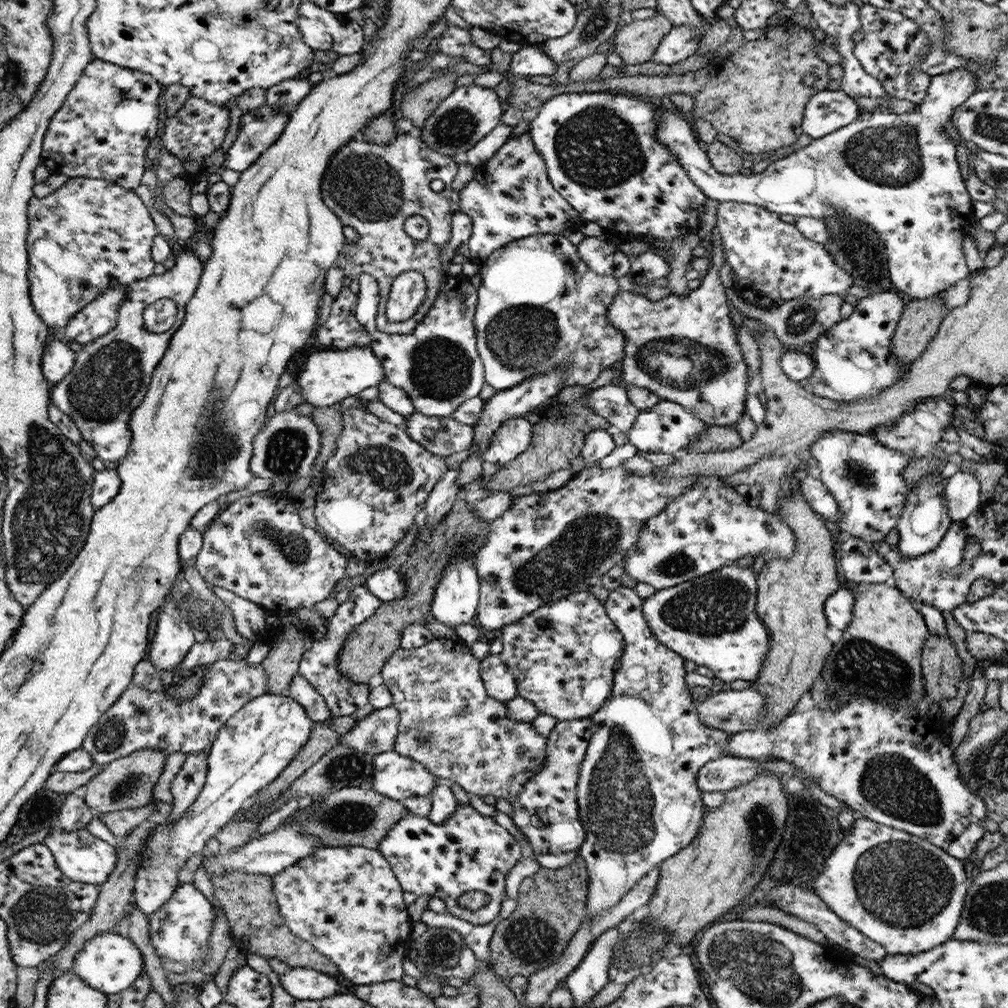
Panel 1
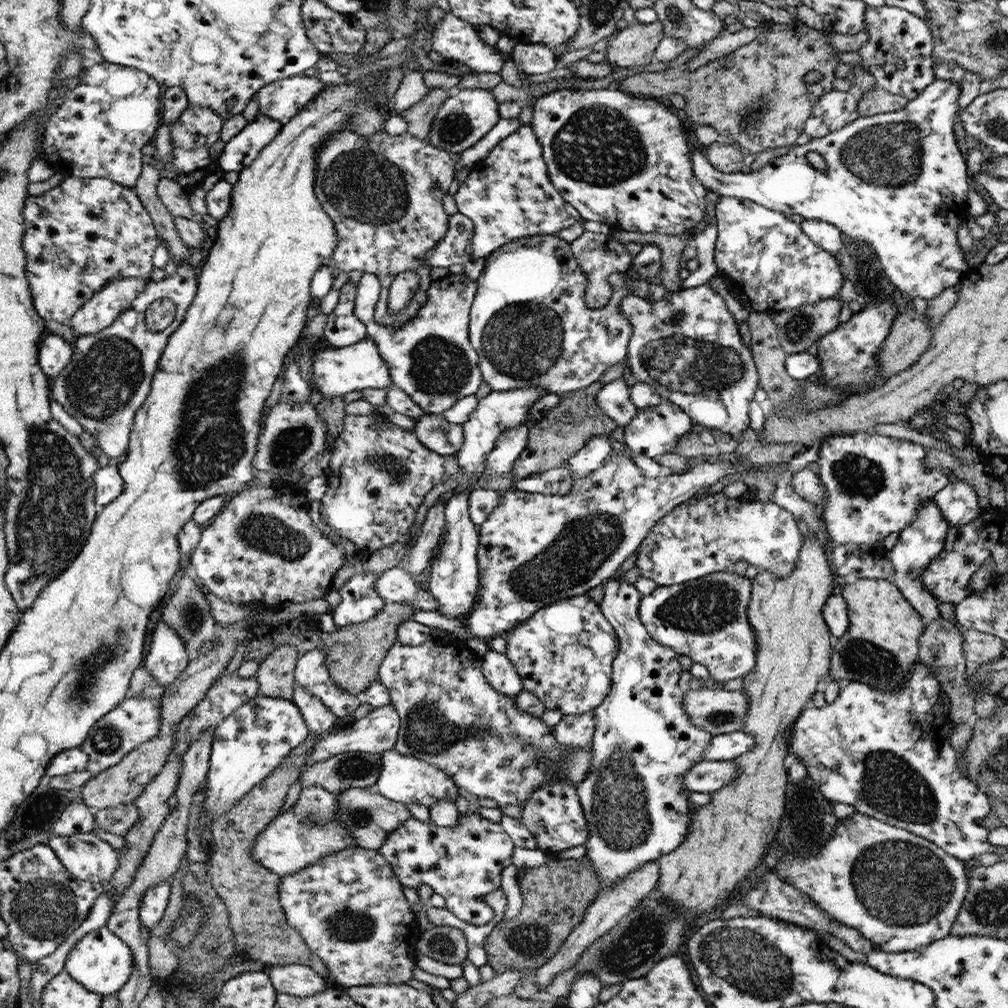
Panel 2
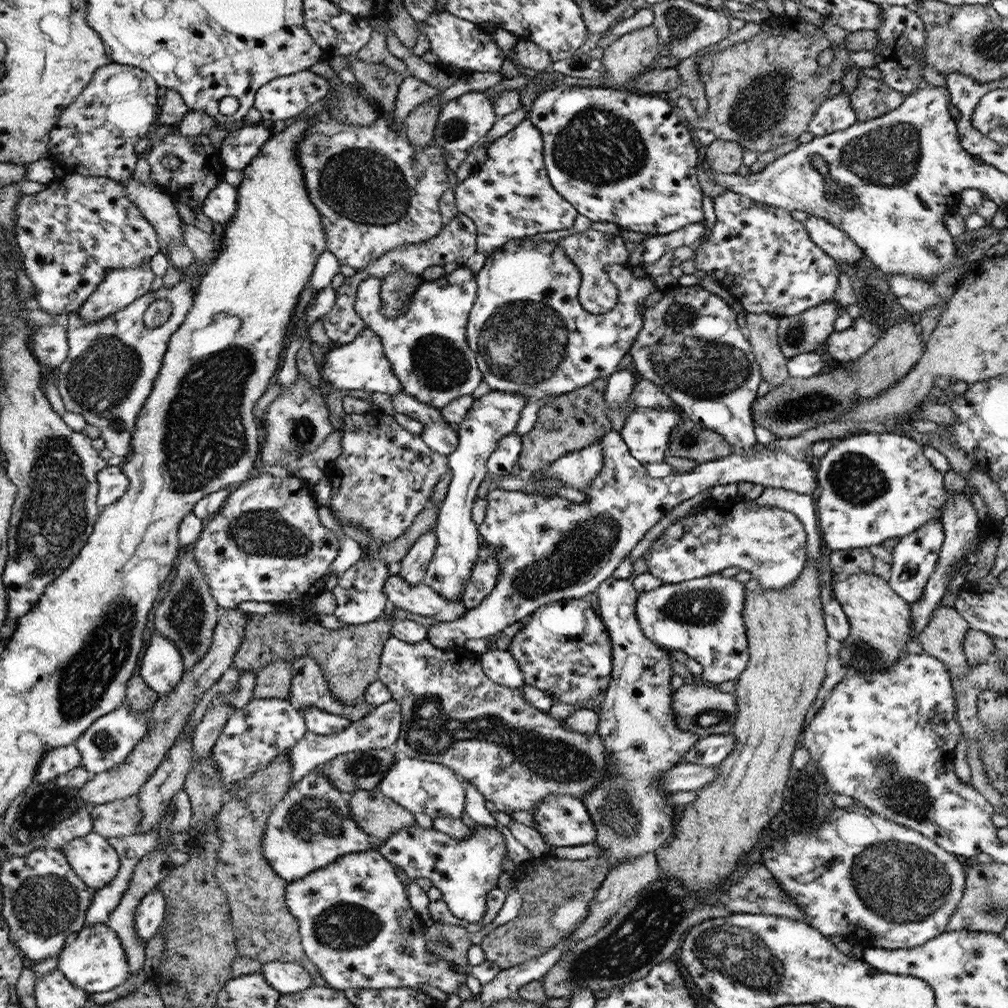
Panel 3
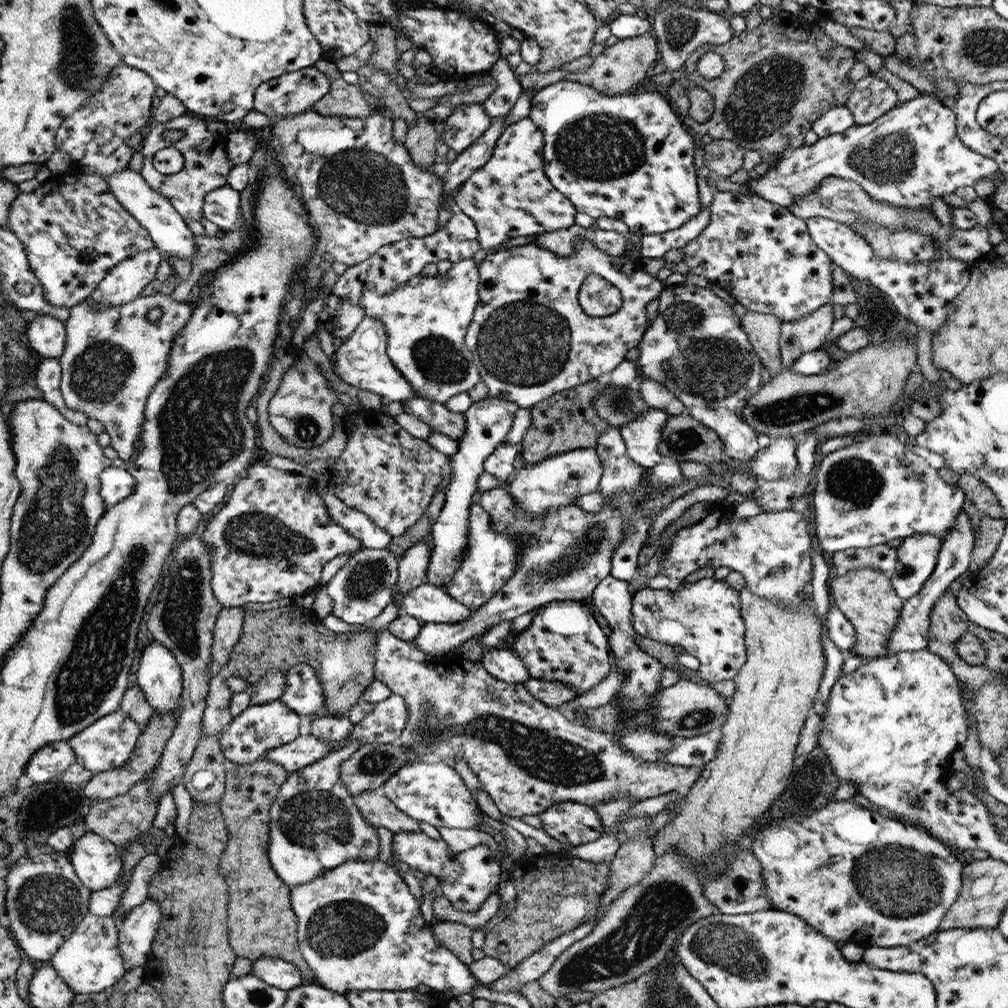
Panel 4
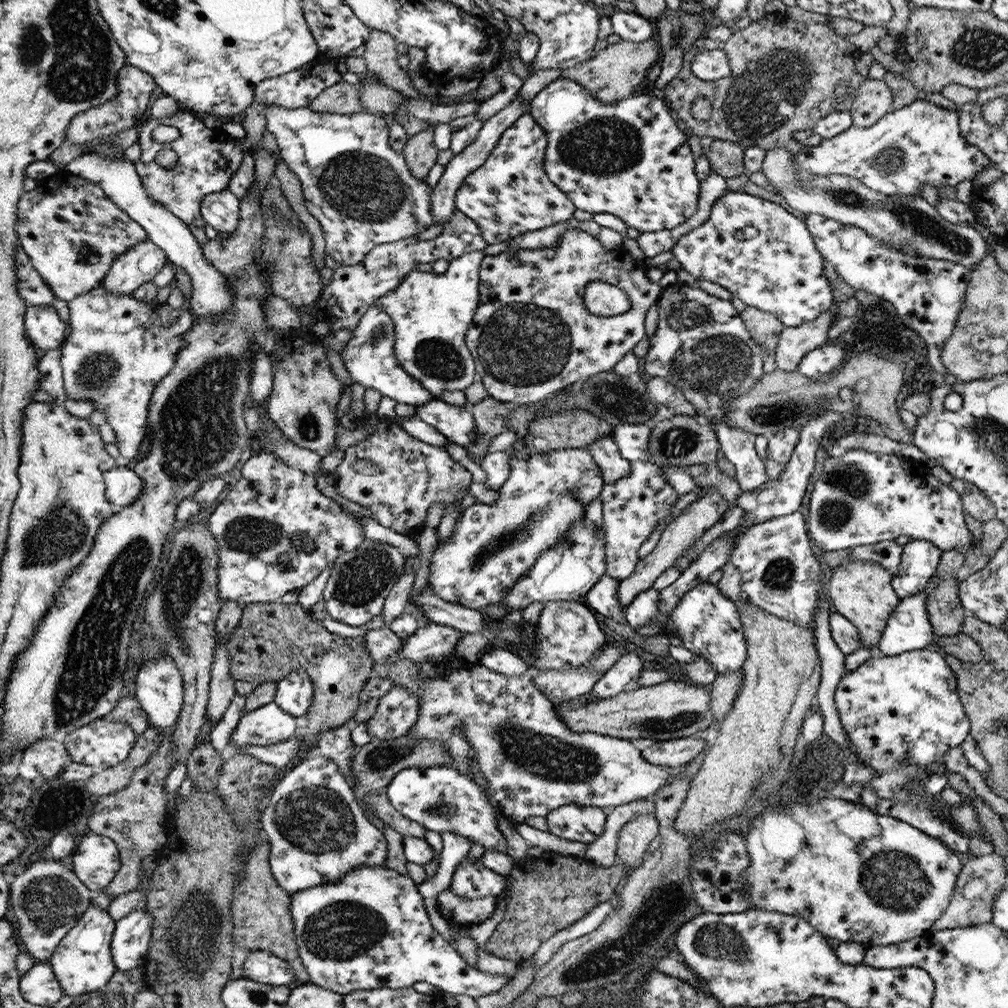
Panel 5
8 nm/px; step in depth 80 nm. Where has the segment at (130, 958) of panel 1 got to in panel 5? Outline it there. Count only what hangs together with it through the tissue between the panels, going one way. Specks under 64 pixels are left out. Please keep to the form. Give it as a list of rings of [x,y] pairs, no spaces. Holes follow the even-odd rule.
[[[92,902],[75,928],[70,930],[63,938],[62,944],[52,953],[48,963],[55,971],[56,978],[59,979],[66,996],[98,992],[106,988],[111,978],[115,976],[118,967],[115,965],[111,951],[115,924],[116,921],[107,910],[100,910],[99,906],[95,906]]]

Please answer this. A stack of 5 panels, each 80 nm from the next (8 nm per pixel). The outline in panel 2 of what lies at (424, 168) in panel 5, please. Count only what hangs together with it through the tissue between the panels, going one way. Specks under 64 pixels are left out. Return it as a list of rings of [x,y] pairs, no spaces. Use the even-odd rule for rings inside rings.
[[[430,88],[430,92],[416,102],[412,108],[403,110],[402,117],[408,123],[408,131],[414,138],[428,141],[428,133],[432,128],[432,122],[437,116],[440,106],[450,97],[448,89],[444,88]]]

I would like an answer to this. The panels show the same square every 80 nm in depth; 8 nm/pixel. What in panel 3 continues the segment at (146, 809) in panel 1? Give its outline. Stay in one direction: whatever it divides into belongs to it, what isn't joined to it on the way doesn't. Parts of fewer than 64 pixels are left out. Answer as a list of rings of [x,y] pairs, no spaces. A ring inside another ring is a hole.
[[[140,793],[89,807],[92,832],[101,834],[104,838],[123,837],[134,833],[144,816],[138,806],[139,800]]]

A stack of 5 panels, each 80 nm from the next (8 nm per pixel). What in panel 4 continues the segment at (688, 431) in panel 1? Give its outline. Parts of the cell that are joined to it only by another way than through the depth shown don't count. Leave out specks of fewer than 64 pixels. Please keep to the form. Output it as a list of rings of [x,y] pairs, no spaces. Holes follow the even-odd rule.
[[[648,409],[647,413],[619,427],[627,444],[628,454],[637,463],[647,468],[659,465],[664,461],[659,445],[663,438],[667,414],[663,409]]]

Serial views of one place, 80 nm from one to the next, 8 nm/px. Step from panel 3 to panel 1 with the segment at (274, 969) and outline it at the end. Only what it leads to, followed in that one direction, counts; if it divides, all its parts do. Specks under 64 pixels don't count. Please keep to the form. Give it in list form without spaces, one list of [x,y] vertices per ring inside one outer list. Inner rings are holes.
[[[293,968],[280,975],[284,990],[298,999],[322,1000],[340,993],[336,977],[308,968]]]

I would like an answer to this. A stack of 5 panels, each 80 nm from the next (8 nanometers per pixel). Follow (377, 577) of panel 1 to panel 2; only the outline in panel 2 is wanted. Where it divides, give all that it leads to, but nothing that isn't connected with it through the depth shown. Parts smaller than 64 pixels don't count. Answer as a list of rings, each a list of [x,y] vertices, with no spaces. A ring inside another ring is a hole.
[[[399,567],[380,573],[375,589],[386,603],[405,604],[420,612],[440,610],[431,592]]]

